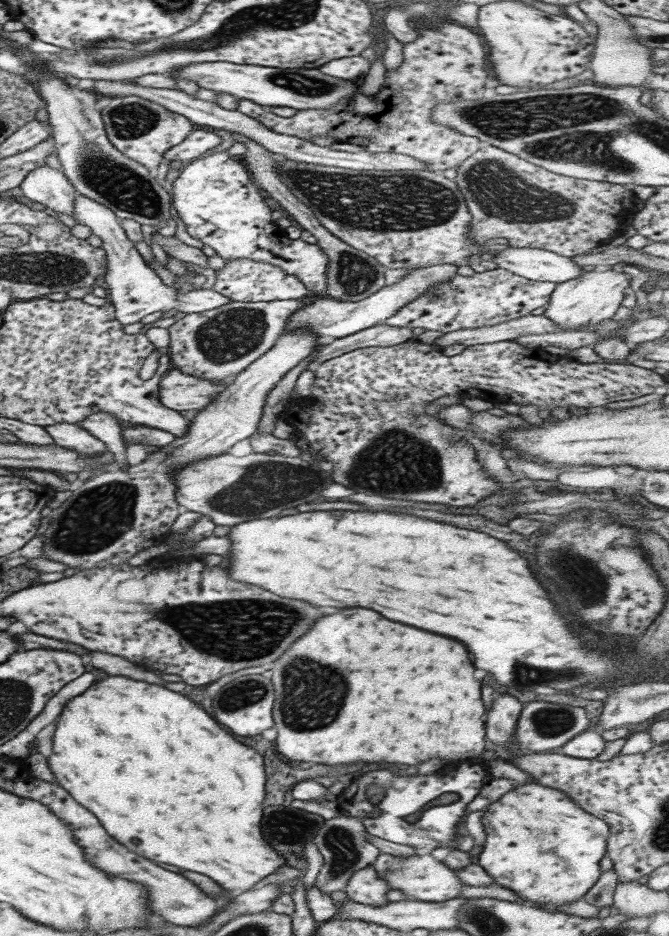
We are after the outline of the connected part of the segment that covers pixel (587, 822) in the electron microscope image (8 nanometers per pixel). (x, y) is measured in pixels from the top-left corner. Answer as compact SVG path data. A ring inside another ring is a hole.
M532 782L521 785L517 790L503 794L497 802L489 804L483 818L485 830L485 844L474 861L481 866L485 873L491 876L493 883L503 888L513 890L525 902L547 912L554 912L557 906L569 904L582 898L600 876L600 859L606 855L606 842L609 835L608 825L603 820L579 808L564 792L549 788L541 783ZM545 816L547 826L563 828L565 832L547 832L545 830Z

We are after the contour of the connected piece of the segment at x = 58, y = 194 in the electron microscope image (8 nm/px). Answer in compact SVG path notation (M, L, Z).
M38 166L26 174L18 187L25 198L72 218L72 202L77 192L60 169Z

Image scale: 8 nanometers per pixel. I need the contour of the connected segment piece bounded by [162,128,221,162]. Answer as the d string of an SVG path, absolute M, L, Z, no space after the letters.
M207 128L197 129L193 133L189 133L188 136L180 143L169 150L164 152L162 158L167 160L180 160L185 162L201 156L203 152L215 148L221 143L221 138L212 130Z

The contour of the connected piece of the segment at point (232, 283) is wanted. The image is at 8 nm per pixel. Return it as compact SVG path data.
M248 258L226 260L227 263L215 271L213 289L220 295L226 296L235 302L271 302L272 300L295 300L309 292L304 284L295 276L283 272L279 266L257 262Z

